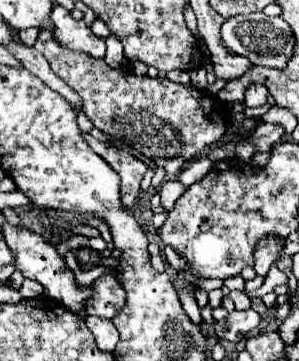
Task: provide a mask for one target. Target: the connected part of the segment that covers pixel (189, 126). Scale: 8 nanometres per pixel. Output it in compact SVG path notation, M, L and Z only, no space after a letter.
M51 31L39 33L35 49L45 55L57 77L79 93L83 113L109 137L113 145L133 149L145 159L155 161L157 167L165 167L167 179L175 179L191 161L201 157L211 145L217 145L226 133L228 119L211 123L215 113L221 113L223 107L217 107L221 103L217 99L209 99L193 85L173 83L165 77L137 77L127 69L113 69L103 59L61 49Z

